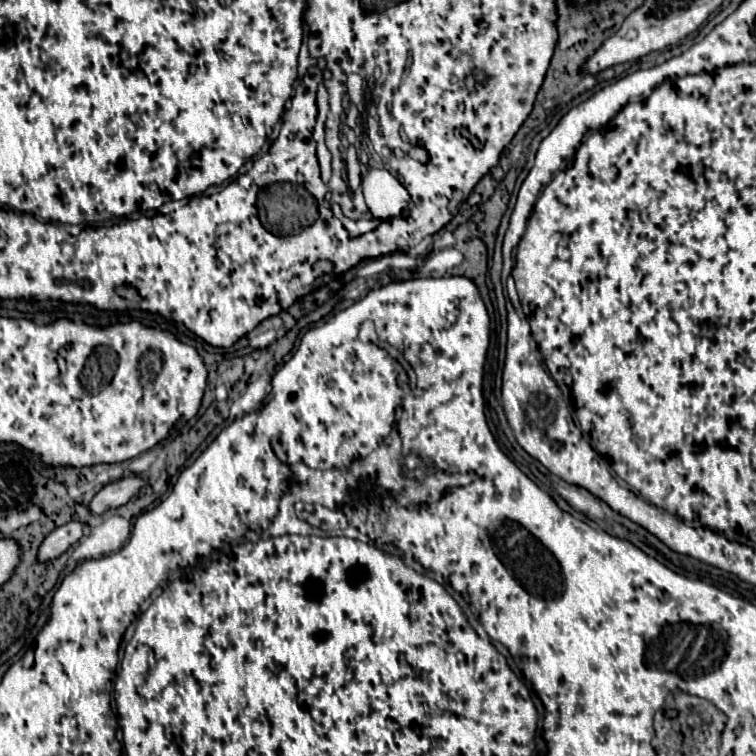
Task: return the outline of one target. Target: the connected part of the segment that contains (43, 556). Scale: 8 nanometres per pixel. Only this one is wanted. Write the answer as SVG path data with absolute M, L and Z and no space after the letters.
M72 521L72 523L66 523L66 525L56 527L40 543L36 561L38 563L46 563L50 559L60 557L64 551L68 551L68 547L72 547L82 537L82 529L84 529L84 525L78 523L78 521Z

